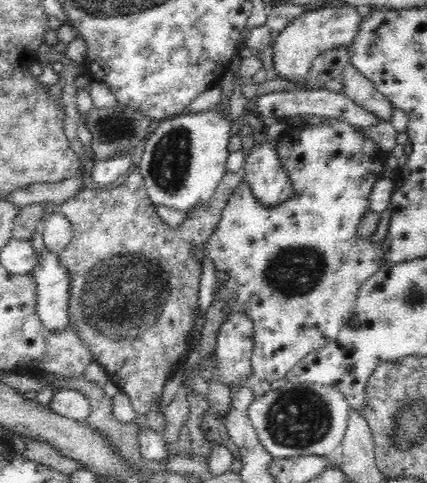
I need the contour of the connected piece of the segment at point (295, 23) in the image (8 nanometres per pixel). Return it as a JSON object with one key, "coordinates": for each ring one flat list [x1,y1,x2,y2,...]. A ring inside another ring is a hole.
{"coordinates":[[324,5,311,11,306,10,290,22,282,32,273,35,274,42,269,51,272,54,277,76,291,83,311,80,311,68,319,54,336,46,346,47,350,44,362,20,359,9,350,5]]}

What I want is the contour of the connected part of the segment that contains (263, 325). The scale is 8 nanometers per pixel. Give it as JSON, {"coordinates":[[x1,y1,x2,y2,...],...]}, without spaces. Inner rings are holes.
{"coordinates":[[334,118,309,127,288,127,276,146,292,183,292,196,281,206,265,207,243,180,222,211,220,224,206,248,206,256,221,276,214,301,225,302,229,313,240,310,250,316,255,330,251,368,260,380,270,383,285,378,312,350,338,336,353,315,361,284,383,265,381,243,357,234,370,206,370,192,383,174,383,150,356,131,354,125]]}

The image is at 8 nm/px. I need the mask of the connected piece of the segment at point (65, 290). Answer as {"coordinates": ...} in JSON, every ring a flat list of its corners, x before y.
{"coordinates":[[44,248,33,276,37,282,40,320,50,330,60,330,69,324,72,283,68,267,60,261,59,252]]}

